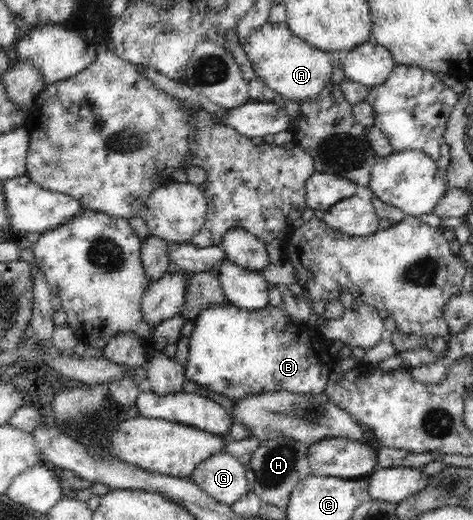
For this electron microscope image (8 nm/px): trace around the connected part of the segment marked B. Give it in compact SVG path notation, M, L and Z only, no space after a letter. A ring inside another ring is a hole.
M232 303L216 305L202 311L194 322L185 374L186 379L196 383L198 387L228 397L233 402L254 394L278 391L316 396L328 389L330 374L334 372L332 356L325 350L322 338L317 335L317 327L306 323L296 324L283 306L273 308L268 304L263 309L248 311Z

